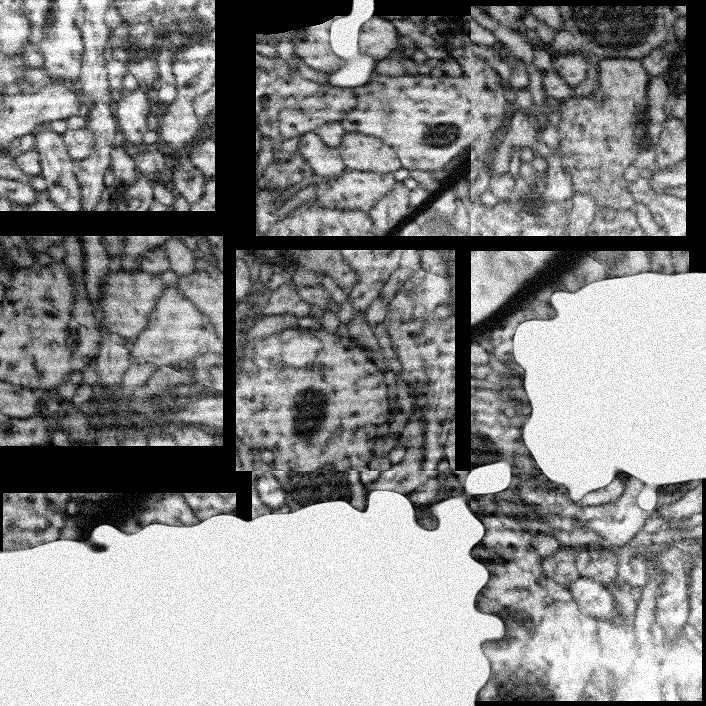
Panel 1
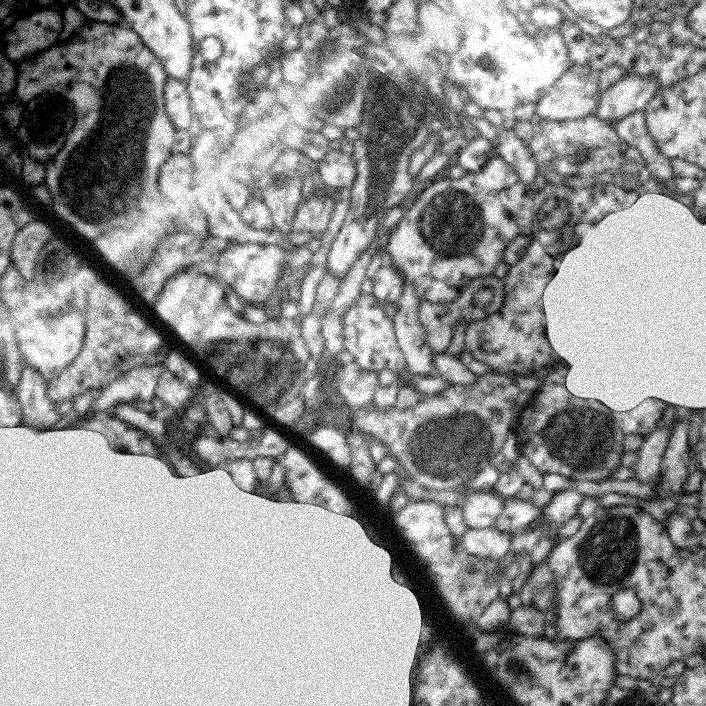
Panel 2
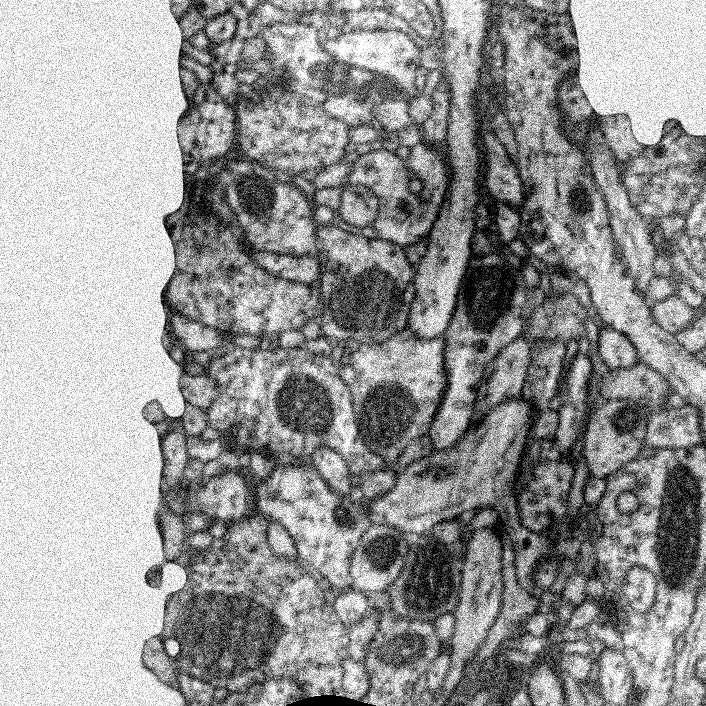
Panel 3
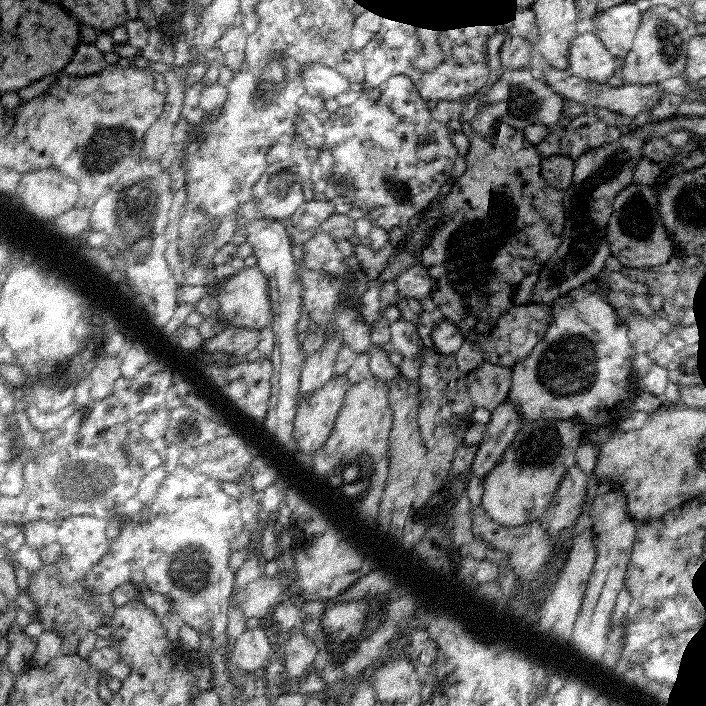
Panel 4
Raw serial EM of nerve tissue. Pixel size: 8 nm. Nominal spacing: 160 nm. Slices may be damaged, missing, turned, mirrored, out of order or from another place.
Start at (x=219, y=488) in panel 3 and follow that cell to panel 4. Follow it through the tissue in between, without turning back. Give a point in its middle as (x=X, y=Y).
(x=64, y=603)

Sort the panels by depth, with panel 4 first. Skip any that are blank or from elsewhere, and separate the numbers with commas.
4, 1, 2, 3

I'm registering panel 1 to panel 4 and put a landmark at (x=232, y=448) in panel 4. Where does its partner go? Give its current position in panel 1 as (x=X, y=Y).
(x=51, y=419)

